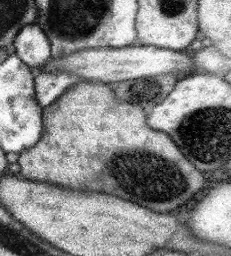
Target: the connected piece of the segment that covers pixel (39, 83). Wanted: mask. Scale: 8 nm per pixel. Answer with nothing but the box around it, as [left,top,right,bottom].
[33,72,81,107]

